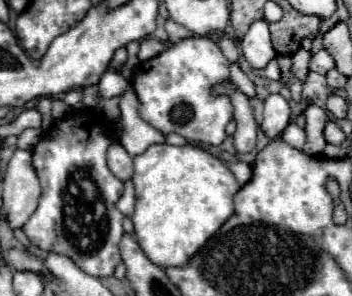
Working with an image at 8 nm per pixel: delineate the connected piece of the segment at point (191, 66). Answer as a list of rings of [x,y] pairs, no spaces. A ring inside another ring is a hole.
[[[191,37],[191,39],[181,39],[161,55],[153,57],[151,61],[145,61],[137,67],[135,77],[133,77],[133,87],[139,97],[139,113],[141,117],[159,129],[161,133],[179,133],[191,143],[209,143],[209,145],[221,145],[225,141],[225,127],[233,119],[233,107],[231,101],[225,95],[213,95],[211,89],[215,83],[221,83],[229,79],[229,61],[225,55],[219,51],[219,47],[205,39],[205,37]]]

